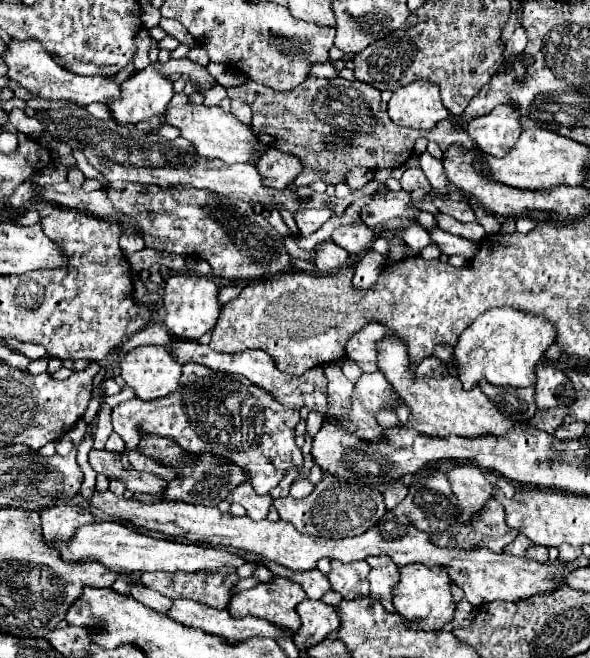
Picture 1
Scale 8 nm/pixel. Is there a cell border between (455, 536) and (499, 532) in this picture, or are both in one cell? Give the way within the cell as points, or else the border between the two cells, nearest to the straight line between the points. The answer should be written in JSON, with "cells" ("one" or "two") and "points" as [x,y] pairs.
{"cells":"one","points":[[478,536]]}

